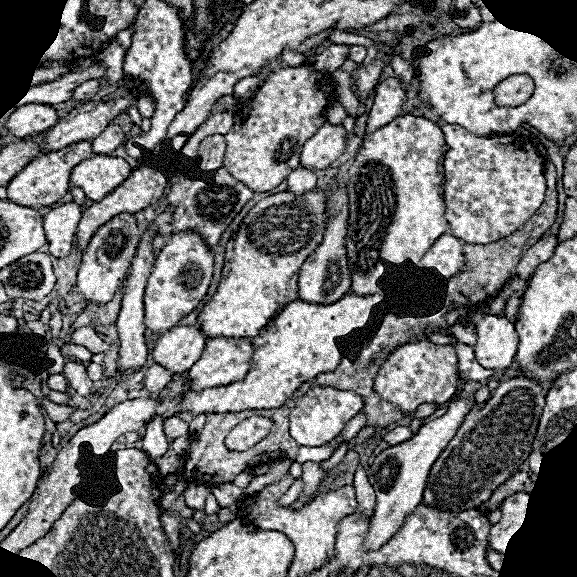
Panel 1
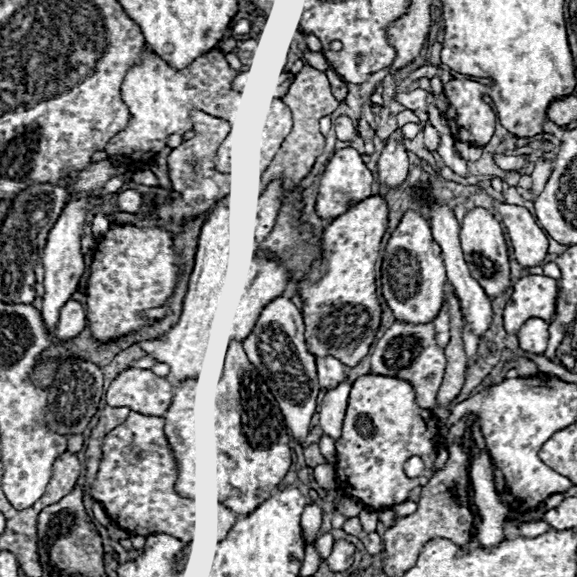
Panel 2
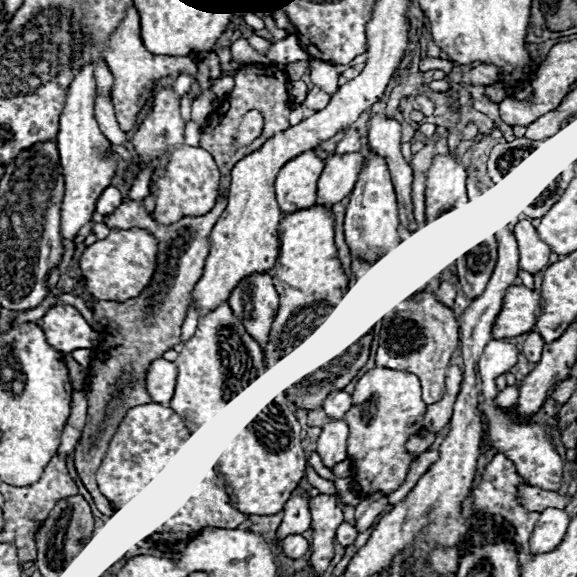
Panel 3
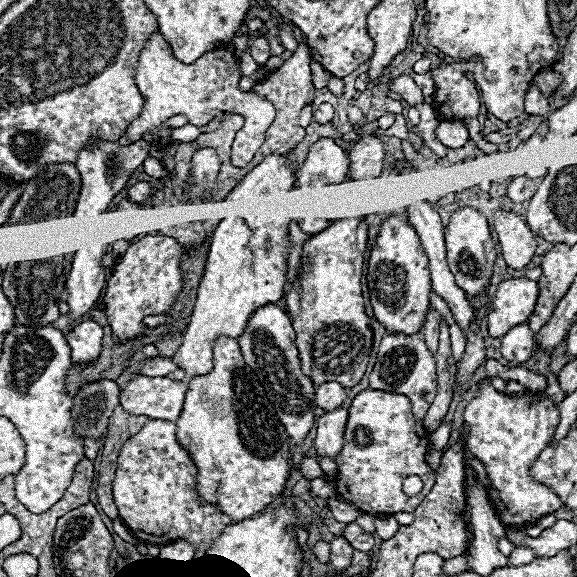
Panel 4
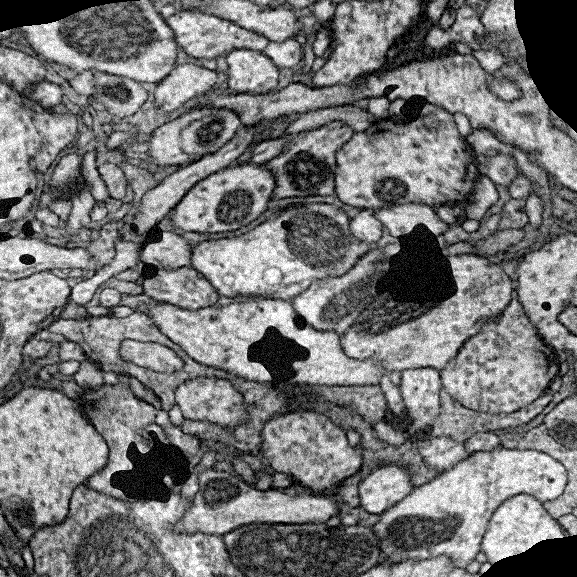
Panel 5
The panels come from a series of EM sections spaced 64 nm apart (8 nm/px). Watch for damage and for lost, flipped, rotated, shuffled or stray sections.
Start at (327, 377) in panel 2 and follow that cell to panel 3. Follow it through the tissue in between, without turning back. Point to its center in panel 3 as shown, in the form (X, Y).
(339, 403)

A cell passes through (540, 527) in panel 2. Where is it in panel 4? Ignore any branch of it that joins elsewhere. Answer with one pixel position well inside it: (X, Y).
(520, 556)

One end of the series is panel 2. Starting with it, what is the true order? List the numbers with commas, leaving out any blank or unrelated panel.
2, 4, 5, 1, 3

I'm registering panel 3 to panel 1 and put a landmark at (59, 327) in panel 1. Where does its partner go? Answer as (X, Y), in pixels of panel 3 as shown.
(464, 136)

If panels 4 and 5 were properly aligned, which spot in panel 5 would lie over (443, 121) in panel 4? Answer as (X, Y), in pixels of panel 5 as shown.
(99, 184)

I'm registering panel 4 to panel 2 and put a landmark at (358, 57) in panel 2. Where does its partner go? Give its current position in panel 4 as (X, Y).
(343, 50)

